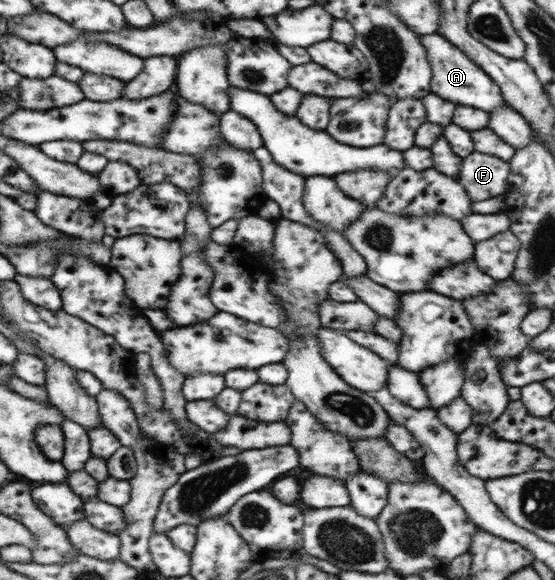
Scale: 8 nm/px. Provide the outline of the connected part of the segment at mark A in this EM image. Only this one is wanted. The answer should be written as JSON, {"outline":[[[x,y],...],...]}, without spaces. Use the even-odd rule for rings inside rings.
{"outline":[[[437,33],[422,35],[420,42],[428,53],[428,62],[432,69],[432,94],[452,101],[457,105],[479,108],[487,113],[490,113],[496,107],[505,105],[506,101],[503,100],[499,86],[455,44],[447,41],[445,37]]]}

